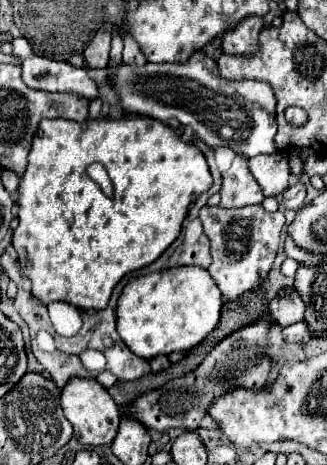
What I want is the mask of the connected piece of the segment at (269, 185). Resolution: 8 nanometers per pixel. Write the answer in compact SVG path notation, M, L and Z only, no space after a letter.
M276 151L272 155L256 155L250 159L250 173L256 177L264 195L278 195L286 191L290 179L288 155Z

